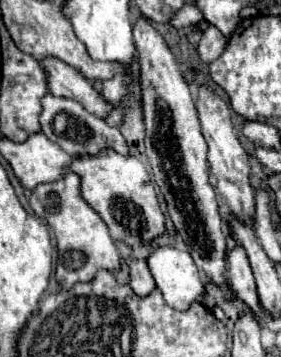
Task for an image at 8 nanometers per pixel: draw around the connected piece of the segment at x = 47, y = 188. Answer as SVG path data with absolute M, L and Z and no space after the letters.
M66 173L58 181L38 185L30 195L30 207L54 229L54 235L58 239L58 253L64 255L60 259L62 263L58 263L56 267L56 279L64 289L70 289L76 281L92 281L96 271L102 267L110 271L120 269L120 253L108 235L106 223L98 217L94 209L90 209L82 201L78 193L78 175Z

